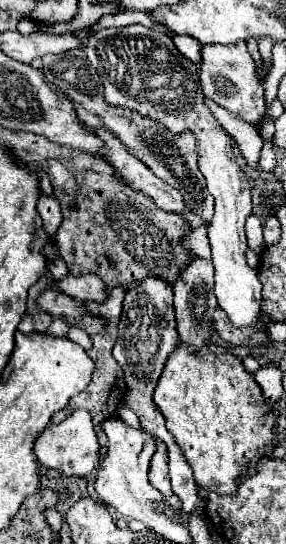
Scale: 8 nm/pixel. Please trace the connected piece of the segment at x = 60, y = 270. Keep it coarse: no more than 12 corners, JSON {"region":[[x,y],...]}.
{"region":[[62,257],[46,261],[48,271],[54,279],[68,275],[68,267]]}

